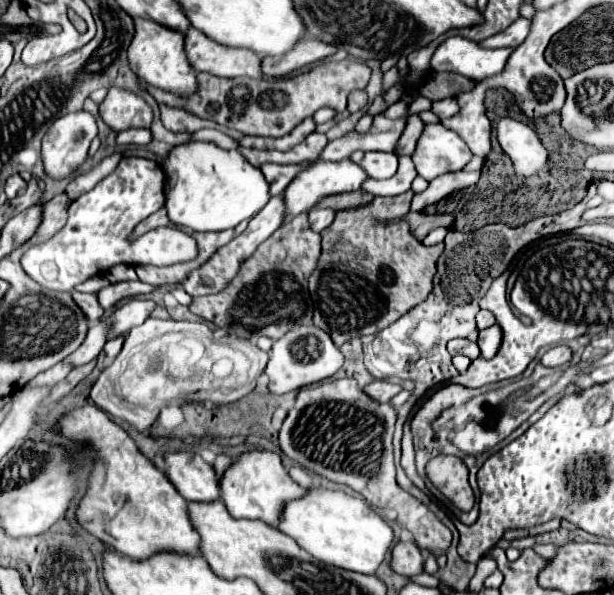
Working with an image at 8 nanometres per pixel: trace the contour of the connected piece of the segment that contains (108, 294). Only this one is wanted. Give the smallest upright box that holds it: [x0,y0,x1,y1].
[98,281,154,311]

